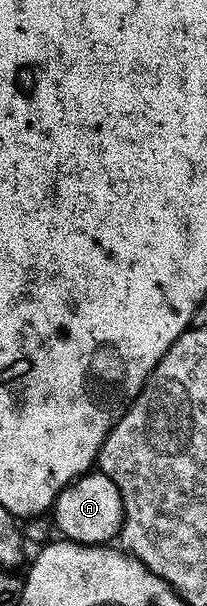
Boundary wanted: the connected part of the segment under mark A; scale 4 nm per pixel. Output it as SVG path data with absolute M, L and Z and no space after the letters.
M100 471L82 475L57 495L53 506L55 523L66 540L93 546L112 542L124 523L124 503L118 487Z

